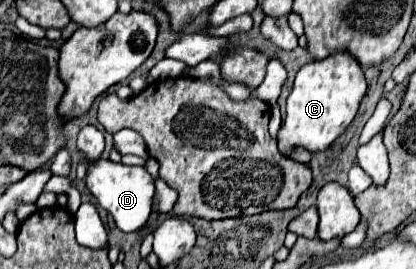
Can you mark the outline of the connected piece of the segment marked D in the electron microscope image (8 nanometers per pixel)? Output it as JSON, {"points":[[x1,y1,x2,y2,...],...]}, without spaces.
{"points":[[111,160,87,162,87,166,89,166,87,188,97,198,99,206,105,208,113,216,115,226,121,232,141,230,151,214,153,196,155,196,155,184,153,184,151,174,143,166,125,166,125,164,115,164]]}

